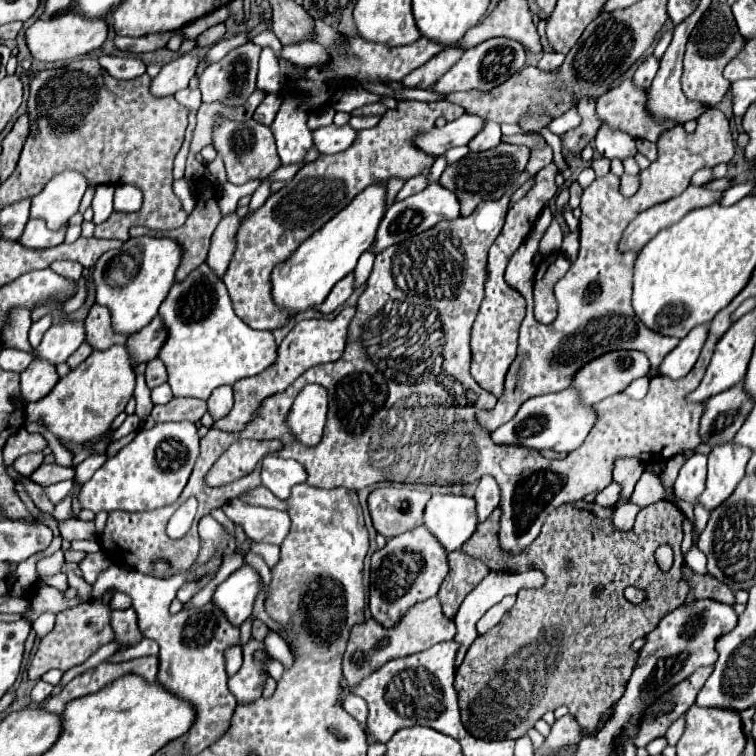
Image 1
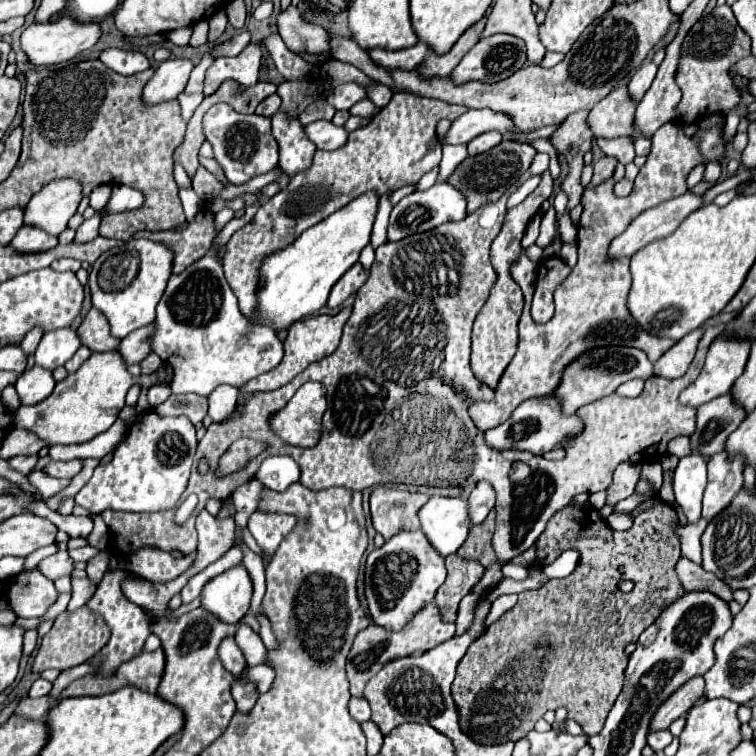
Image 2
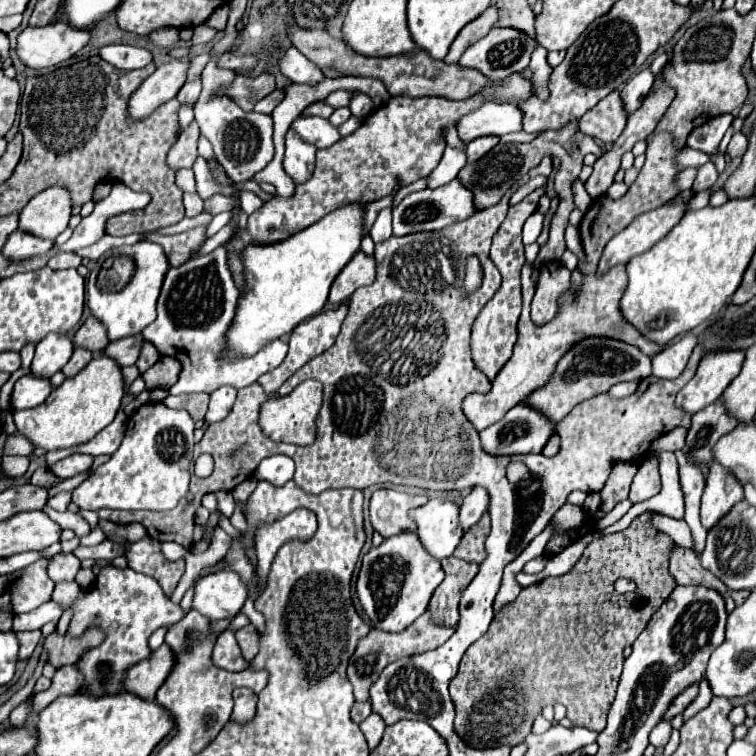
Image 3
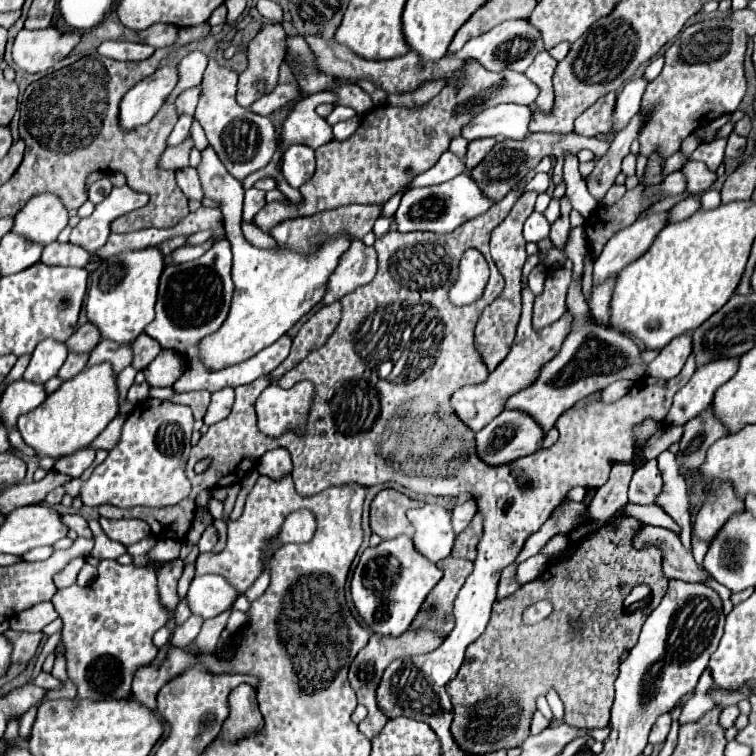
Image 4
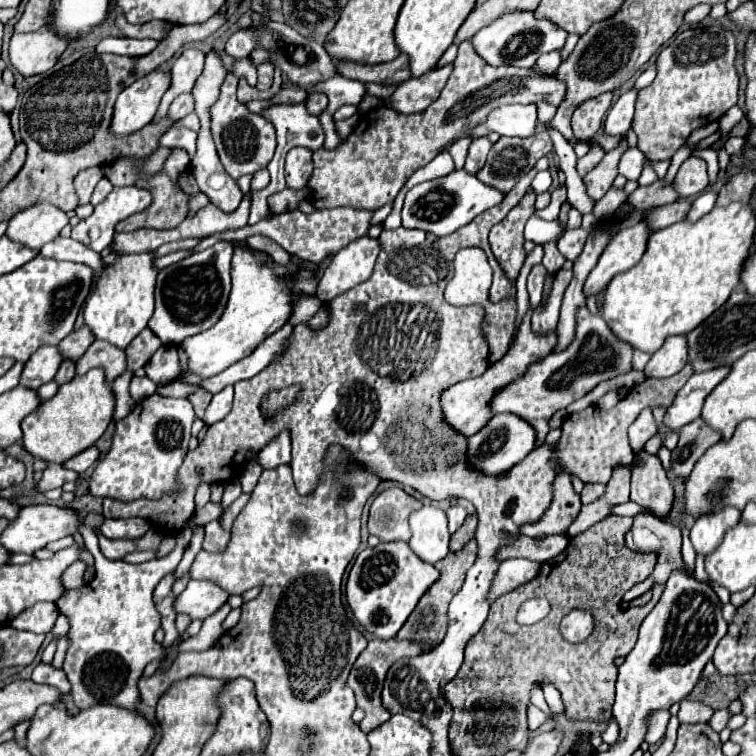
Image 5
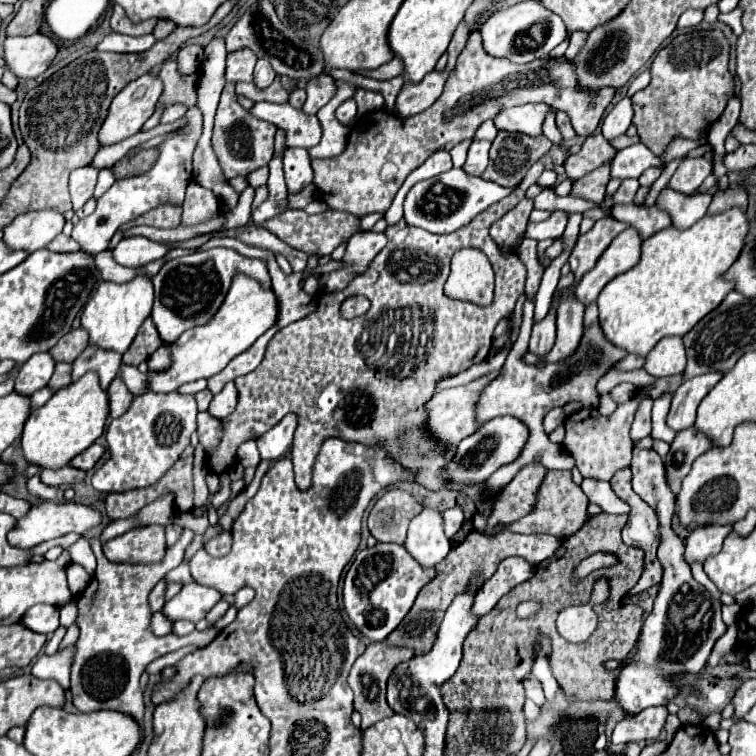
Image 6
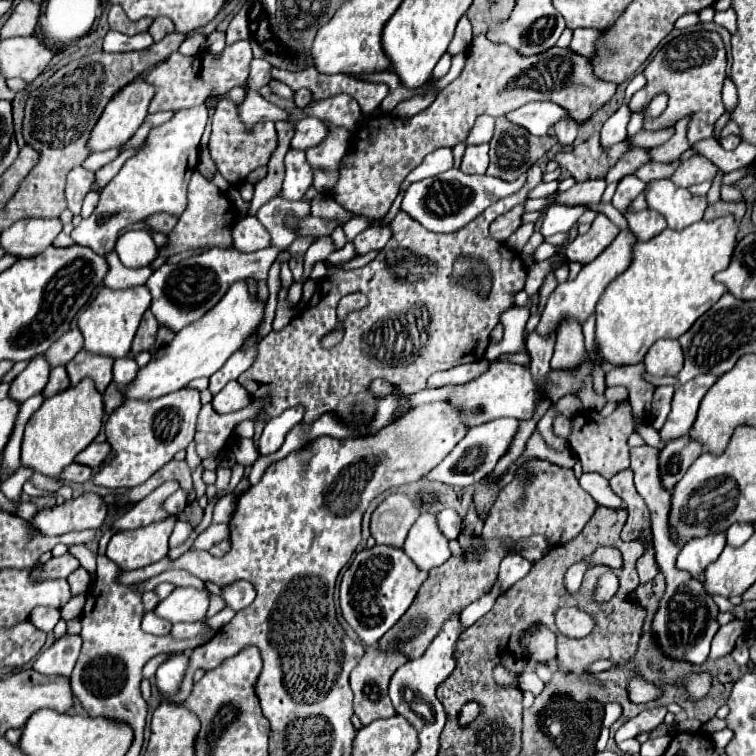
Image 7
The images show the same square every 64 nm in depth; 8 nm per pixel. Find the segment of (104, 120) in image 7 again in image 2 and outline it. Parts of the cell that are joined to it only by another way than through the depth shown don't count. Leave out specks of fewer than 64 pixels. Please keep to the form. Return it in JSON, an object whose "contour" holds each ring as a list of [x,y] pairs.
{"contour":[[[188,58],[164,60],[142,90],[144,104],[162,104],[174,100],[186,86],[194,64]]]}

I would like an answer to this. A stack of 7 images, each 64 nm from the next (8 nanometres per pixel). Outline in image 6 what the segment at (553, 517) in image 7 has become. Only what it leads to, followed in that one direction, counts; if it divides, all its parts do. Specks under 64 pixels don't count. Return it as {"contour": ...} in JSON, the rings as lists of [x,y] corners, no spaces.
{"contour":[[[546,470],[546,476],[536,492],[536,504],[534,504],[532,512],[512,524],[496,524],[494,532],[498,534],[502,530],[510,530],[516,534],[552,534],[560,540],[566,540],[582,528],[584,520],[584,524],[586,524],[596,514],[599,514],[596,513],[596,504],[590,504],[586,518],[586,496],[584,496],[582,488],[578,484],[574,484],[570,470]]]}

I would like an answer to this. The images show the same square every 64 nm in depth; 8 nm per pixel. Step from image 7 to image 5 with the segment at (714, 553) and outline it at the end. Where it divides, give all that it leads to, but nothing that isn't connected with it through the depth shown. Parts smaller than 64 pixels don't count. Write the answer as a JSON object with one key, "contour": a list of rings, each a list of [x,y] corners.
{"contour":[[[724,508],[718,514],[708,514],[698,518],[690,530],[690,540],[696,554],[708,556],[710,552],[714,552],[720,546],[724,534],[738,524],[738,518],[740,510],[736,508]]]}

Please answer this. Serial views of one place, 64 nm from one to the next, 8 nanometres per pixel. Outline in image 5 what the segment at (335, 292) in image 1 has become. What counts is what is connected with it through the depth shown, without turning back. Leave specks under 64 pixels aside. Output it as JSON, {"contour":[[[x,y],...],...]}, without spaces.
{"contour":[[[370,236],[356,238],[352,244],[342,248],[334,256],[332,264],[324,270],[324,276],[318,282],[316,296],[322,302],[326,302],[340,296],[348,288],[364,282],[372,274],[378,252],[380,252],[378,238]]]}

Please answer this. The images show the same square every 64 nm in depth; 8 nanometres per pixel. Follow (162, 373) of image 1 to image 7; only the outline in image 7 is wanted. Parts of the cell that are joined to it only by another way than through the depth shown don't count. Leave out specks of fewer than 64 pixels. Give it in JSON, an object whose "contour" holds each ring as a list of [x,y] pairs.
{"contour":[[[146,310],[144,316],[142,316],[142,322],[140,322],[140,326],[136,330],[136,336],[134,336],[134,342],[132,342],[132,352],[128,354],[130,358],[140,350],[148,350],[148,352],[152,350],[152,340],[156,336],[156,328],[158,328],[156,318],[152,316],[150,310]]]}

